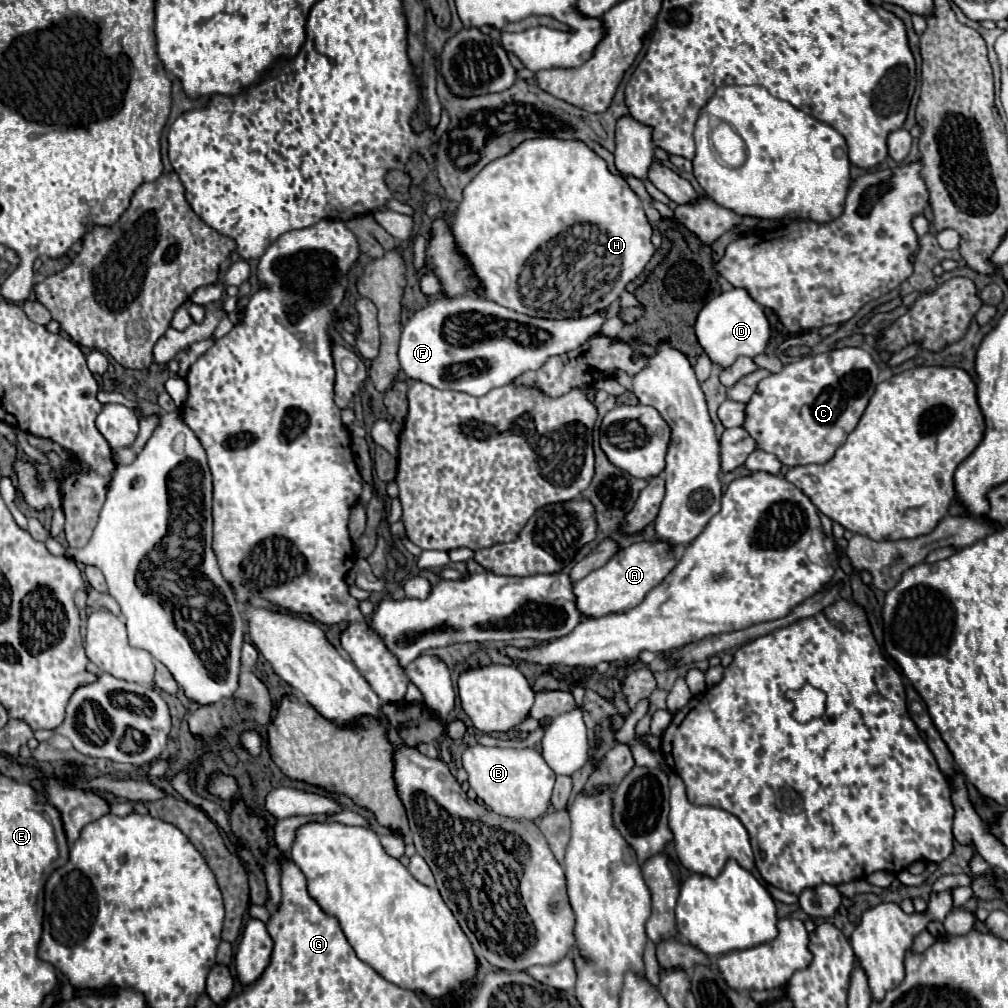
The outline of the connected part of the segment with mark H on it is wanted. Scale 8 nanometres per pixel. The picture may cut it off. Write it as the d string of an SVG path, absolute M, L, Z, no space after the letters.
M558 138L524 140L510 154L492 160L464 188L464 200L460 202L460 206L456 210L452 232L454 232L454 238L458 240L458 248L462 248L462 252L466 252L466 258L474 264L474 272L478 272L478 278L482 280L482 292L478 292L482 298L494 300L494 302L498 302L510 310L516 310L520 314L542 316L542 318L590 316L590 312L596 312L598 308L608 308L624 292L626 284L632 282L636 276L640 276L640 272L646 268L646 264L650 262L650 258L654 254L654 246L650 242L652 226L644 214L642 200L632 192L632 188L628 186L628 182L622 176L614 176L608 170L606 162L580 140L558 140Z

